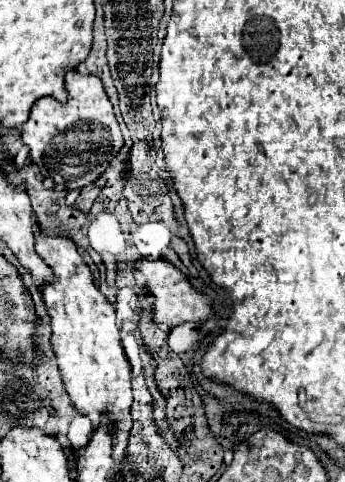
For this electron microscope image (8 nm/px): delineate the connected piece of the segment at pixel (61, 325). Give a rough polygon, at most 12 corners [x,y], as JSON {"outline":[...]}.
{"outline":[[35,231],[71,405],[113,425],[123,463],[131,365],[115,307],[65,235]]}

